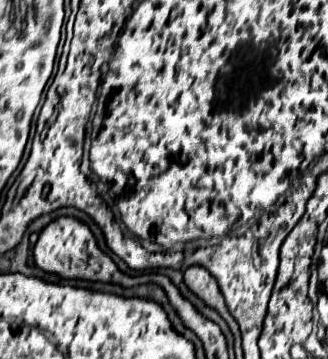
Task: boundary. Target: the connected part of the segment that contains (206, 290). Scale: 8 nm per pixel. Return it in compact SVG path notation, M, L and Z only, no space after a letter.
M191 265L185 271L185 283L199 299L203 299L209 307L219 311L219 285L217 279L205 267Z

